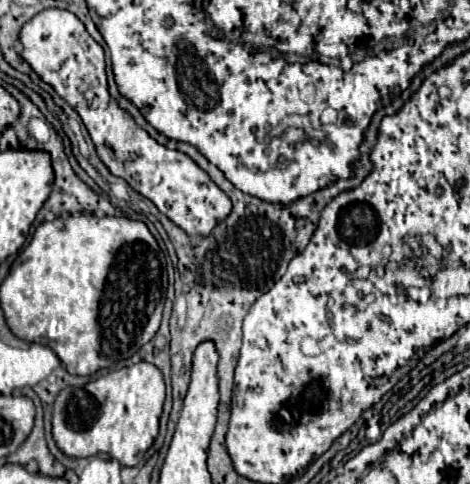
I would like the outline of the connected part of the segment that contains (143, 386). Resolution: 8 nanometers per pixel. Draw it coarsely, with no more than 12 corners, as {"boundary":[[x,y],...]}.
{"boundary":[[141,360],[63,388],[67,456],[137,466],[159,432],[163,374]]}

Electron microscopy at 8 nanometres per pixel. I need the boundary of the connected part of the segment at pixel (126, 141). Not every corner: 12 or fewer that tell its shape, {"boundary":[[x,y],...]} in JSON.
{"boundary":[[67,10],[21,56],[83,118],[99,158],[191,236],[231,214],[187,154],[109,94],[103,48]]}

